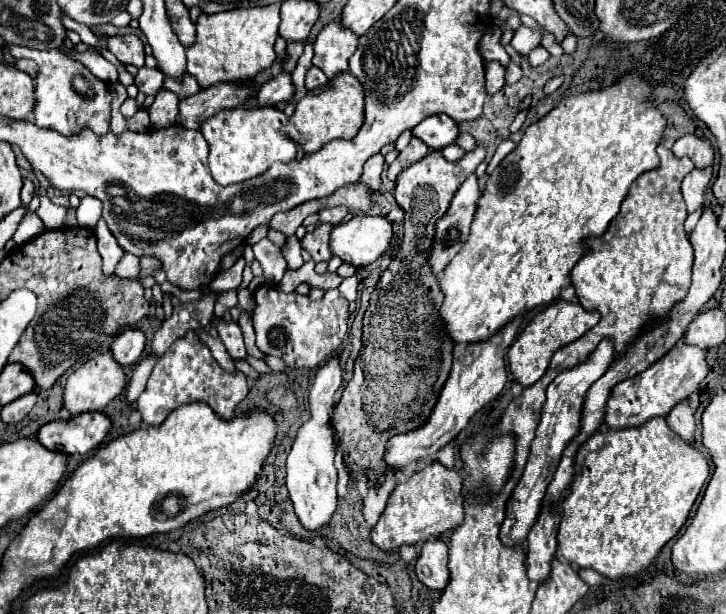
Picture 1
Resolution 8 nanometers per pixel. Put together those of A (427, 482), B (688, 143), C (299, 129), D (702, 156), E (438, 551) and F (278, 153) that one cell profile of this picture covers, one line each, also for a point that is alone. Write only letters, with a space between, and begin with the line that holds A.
A
B D
C
E
F

